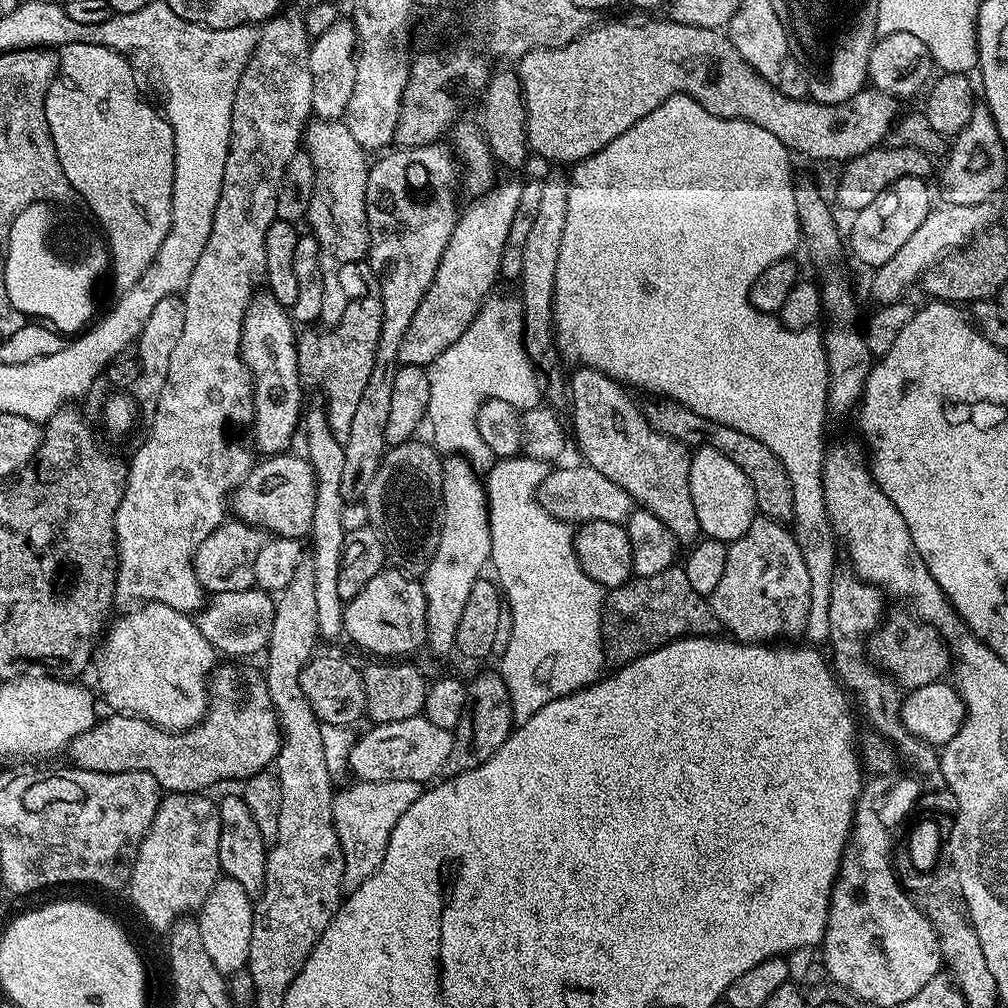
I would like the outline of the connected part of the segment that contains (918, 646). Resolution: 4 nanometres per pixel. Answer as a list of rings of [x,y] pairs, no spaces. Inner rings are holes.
[[[889,611],[880,627],[868,637],[866,651],[872,663],[877,668],[884,669],[889,676],[902,682],[905,689],[911,690],[918,686],[930,686],[931,684],[941,683],[947,677],[944,675],[947,672],[949,675],[950,672],[950,649],[937,628],[933,628],[932,625],[924,623],[923,620],[913,615],[911,611],[908,612]]]

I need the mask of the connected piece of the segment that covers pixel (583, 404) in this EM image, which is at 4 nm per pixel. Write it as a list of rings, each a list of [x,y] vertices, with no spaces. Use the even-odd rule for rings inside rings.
[[[580,366],[575,369],[577,372],[570,376],[570,404],[572,400],[572,424],[570,420],[570,428],[574,433],[574,444],[580,447],[580,452],[583,459],[594,470],[598,470],[602,474],[606,474],[606,478],[610,478],[610,482],[618,482],[618,486],[622,486],[622,490],[626,490],[626,494],[632,496],[633,501],[637,505],[643,506],[648,511],[653,512],[658,519],[668,527],[668,529],[676,536],[677,541],[681,545],[688,546],[693,543],[701,535],[700,527],[698,526],[698,513],[694,510],[694,498],[690,498],[690,462],[692,457],[689,449],[680,441],[670,438],[666,434],[662,434],[658,430],[654,430],[648,425],[648,420],[644,416],[643,407],[638,403],[635,404],[626,393],[623,392],[621,381],[608,376],[604,372],[599,372],[597,368],[590,368],[587,366]]]

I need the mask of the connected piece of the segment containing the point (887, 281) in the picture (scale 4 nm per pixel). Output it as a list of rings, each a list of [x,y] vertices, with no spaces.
[[[944,202],[933,207],[932,211],[926,214],[926,218],[922,222],[922,226],[918,226],[918,230],[914,230],[914,235],[910,237],[900,249],[894,253],[894,258],[890,258],[890,262],[886,262],[881,268],[875,269],[872,275],[872,296],[877,301],[877,305],[894,304],[897,300],[905,295],[904,291],[908,287],[915,285],[919,281],[920,275],[930,266],[938,263],[942,257],[956,251],[957,248],[962,248],[968,244],[978,233],[991,229],[993,225],[1000,219],[999,207],[992,202],[981,202],[978,204],[958,204],[955,202]]]

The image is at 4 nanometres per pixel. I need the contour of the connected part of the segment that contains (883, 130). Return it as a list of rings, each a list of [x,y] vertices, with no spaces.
[[[671,18],[644,20],[641,24],[627,24],[624,20],[599,24],[557,48],[530,50],[518,61],[528,147],[544,160],[567,166],[579,164],[598,154],[607,144],[614,142],[614,138],[626,134],[626,130],[662,106],[662,102],[671,96],[688,96],[723,120],[745,120],[754,126],[762,126],[762,130],[770,130],[778,142],[785,144],[789,153],[801,152],[812,160],[847,162],[858,158],[858,154],[866,154],[871,148],[885,143],[898,116],[897,97],[868,86],[841,104],[819,104],[811,98],[788,98],[773,81],[759,76],[749,66],[723,31],[714,28],[680,24]]]

